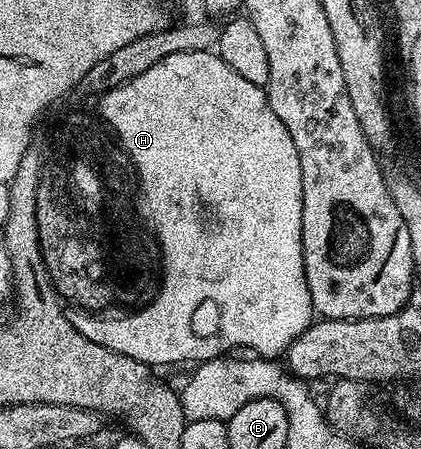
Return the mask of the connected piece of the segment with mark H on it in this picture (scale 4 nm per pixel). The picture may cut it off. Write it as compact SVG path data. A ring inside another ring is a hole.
M188 52L188 53L187 53L187 54L171 54L171 58L163 58L163 62L155 62L155 66L151 66L151 70L146 70L146 72L144 72L144 73L143 73L143 74L139 74L139 78L135 78L135 79L134 79L134 80L132 80L132 81L131 81L131 82L127 82L127 83L126 83L126 84L121 84L121 85L119 85L119 86L118 86L118 88L111 88L111 89L109 89L109 91L108 91L108 92L106 92L106 93L104 93L104 94L101 94L101 95L98 95L98 96L97 96L97 97L96 97L96 100L97 100L97 105L95 105L95 106L94 106L94 108L93 108L93 109L89 109L89 108L84 108L84 106L83 106L83 105L81 105L81 104L69 104L69 105L67 105L67 106L66 106L66 108L61 108L61 107L62 107L62 106L57 106L57 107L54 107L54 108L53 108L53 109L52 109L52 110L49 110L49 111L46 111L46 112L45 112L45 113L44 113L44 115L42 115L42 116L41 116L41 117L40 117L40 119L38 119L38 121L37 121L37 123L36 123L36 124L35 124L35 125L34 125L34 127L33 127L33 131L32 131L32 132L31 132L31 133L30 133L30 136L29 136L29 142L43 142L43 156L45 156L45 169L43 169L43 182L41 182L41 184L39 184L39 239L38 239L38 249L39 249L39 256L40 256L40 257L41 257L41 258L43 258L43 262L44 262L44 263L45 263L45 268L46 268L46 270L48 270L48 271L49 271L49 277L50 277L50 278L51 278L51 290L55 290L55 294L56 294L56 295L57 295L57 301L58 301L58 302L59 302L59 306L60 306L60 307L61 307L61 309L62 309L62 310L63 310L63 314L64 314L64 315L65 315L65 317L66 317L66 318L67 318L67 322L71 322L71 326L75 326L75 330L79 330L79 334L83 334L83 338L91 338L91 342L99 342L99 346L107 346L107 350L111 350L111 351L112 351L112 352L114 352L114 353L115 353L115 354L123 354L123 355L124 355L124 356L126 356L126 357L127 357L127 358L135 358L135 359L136 359L136 360L138 360L138 361L139 361L139 362L143 362L143 363L144 363L144 364L148 364L148 365L150 365L150 366L156 366L156 364L181 364L181 363L183 363L183 362L184 362L184 360L193 360L193 361L192 361L192 362L204 362L204 361L207 361L207 360L213 360L213 359L215 359L215 358L216 358L216 357L217 357L217 356L224 356L224 355L226 355L226 354L229 354L229 353L232 353L232 352L233 352L233 351L234 351L234 350L237 350L237 349L233 349L233 348L250 348L250 350L251 350L251 351L253 351L253 352L250 352L250 353L253 353L253 354L256 354L256 355L257 355L257 356L258 356L258 357L261 357L261 358L277 358L277 357L280 357L280 355L279 355L279 354L280 354L280 352L281 352L281 355L282 355L282 354L285 354L285 353L288 353L288 350L289 350L289 347L290 347L290 346L292 346L292 345L293 345L293 343L294 343L294 342L295 342L295 338L299 338L299 334L303 334L303 333L304 333L304 332L305 332L305 331L307 331L307 329L308 329L308 328L309 328L309 325L310 325L310 324L312 324L312 323L314 323L314 320L315 320L315 313L314 313L314 311L313 311L313 303L312 303L312 302L311 302L311 290L307 290L307 278L306 278L306 277L305 277L305 263L304 263L304 262L303 262L303 246L302 246L302 245L301 245L301 227L302 227L302 226L303 226L303 182L302 182L302 181L301 181L301 171L300 171L300 170L299 170L299 158L298 158L298 157L297 157L297 151L296 151L296 150L295 150L295 142L291 142L291 134L287 134L287 130L286 130L286 129L285 129L285 127L284 127L284 126L283 126L283 122L279 122L279 118L275 118L275 114L274 114L274 113L273 113L273 111L272 111L272 110L271 110L271 106L270 106L270 105L269 105L269 101L268 101L268 99L267 99L267 92L266 92L266 89L265 89L265 88L264 88L264 87L261 87L261 86L258 86L258 85L255 85L255 84L252 84L252 83L251 83L251 82L247 82L247 78L239 78L239 74L235 74L235 70L231 70L231 69L230 69L230 68L229 68L229 67L228 67L228 66L226 66L226 65L225 65L225 63L224 63L224 62L223 62L223 61L222 61L222 60L221 60L221 57L220 57L220 56L218 56L218 55L216 55L216 54L214 54L214 53L213 53L213 52ZM104 308L141 308L141 309L139 309L139 310L138 310L138 312L133 312L133 313L131 313L131 314L130 314L130 316L92 316L92 314L91 314L91 313L89 313L89 312L101 312L101 311L103 311L103 310L104 310Z

